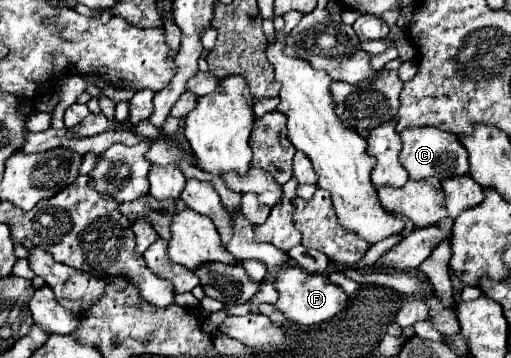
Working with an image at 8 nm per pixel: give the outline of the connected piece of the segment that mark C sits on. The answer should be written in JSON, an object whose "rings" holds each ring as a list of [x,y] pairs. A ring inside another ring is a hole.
{"rings":[[[431,125],[407,127],[405,131],[401,131],[401,141],[403,141],[403,149],[399,155],[401,165],[405,167],[409,177],[415,181],[427,179],[427,177],[435,177],[435,179],[443,181],[447,177],[467,173],[467,149],[449,131],[443,131],[443,129],[437,129]]]}

